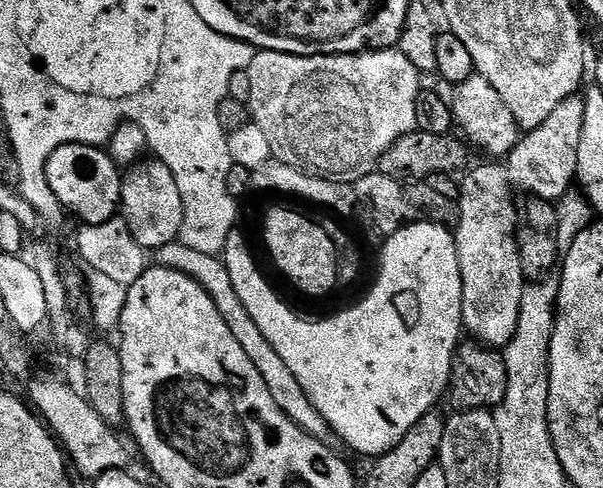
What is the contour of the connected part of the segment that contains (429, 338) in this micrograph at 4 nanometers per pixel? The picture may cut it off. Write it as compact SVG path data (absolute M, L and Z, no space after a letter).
M425 219L415 220L413 223L407 223L396 232L389 234L385 238L386 246L382 249L382 266L378 269L378 278L374 281L374 286L370 289L370 294L363 299L359 305L354 305L351 309L346 309L343 313L338 313L335 317L326 317L323 321L309 321L306 317L297 317L284 302L278 298L278 293L269 285L268 282L262 281L262 273L258 270L258 265L254 260L255 254L242 253L242 269L238 269L238 285L236 286L236 295L240 299L240 303L244 305L244 311L248 311L248 315L252 317L252 323L256 323L256 327L260 329L262 334L270 339L272 347L276 351L276 355L280 355L280 359L284 359L284 367L288 367L288 371L296 377L296 383L300 383L300 387L304 391L304 395L308 397L312 407L326 421L326 426L330 428L331 434L335 438L339 437L348 448L354 453L363 453L369 459L377 459L383 453L387 453L392 447L396 447L396 443L400 443L400 439L404 439L404 435L408 435L408 431L417 423L425 413L431 412L435 408L434 405L438 400L443 400L444 394L447 392L450 384L450 372L452 371L452 363L454 362L454 350L460 344L460 338L463 336L462 327L462 280L460 279L460 259L456 251L456 243L454 242L453 232L445 225L434 225L431 221Z

